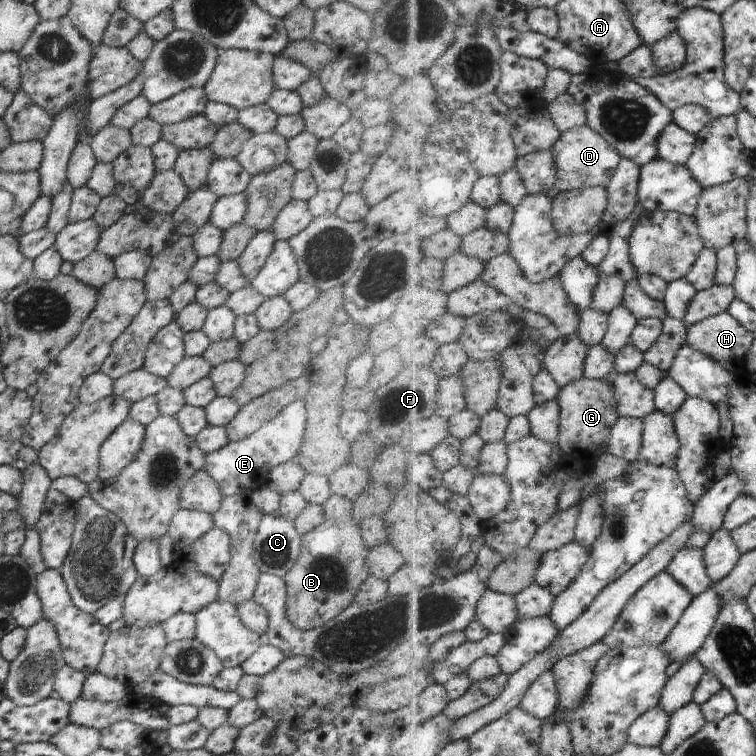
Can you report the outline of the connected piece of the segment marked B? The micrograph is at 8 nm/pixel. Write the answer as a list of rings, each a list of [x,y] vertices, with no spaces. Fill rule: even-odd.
[[[325,520],[318,528],[301,536],[302,548],[294,566],[283,576],[287,584],[287,617],[296,628],[309,631],[334,620],[342,614],[352,603],[360,584],[368,578],[366,570],[366,556],[368,550],[362,542],[360,530],[354,520],[335,521]]]

